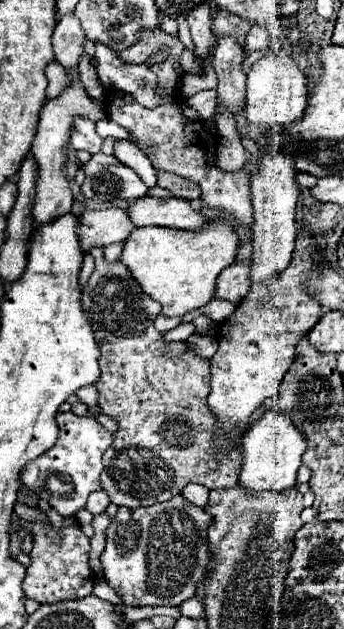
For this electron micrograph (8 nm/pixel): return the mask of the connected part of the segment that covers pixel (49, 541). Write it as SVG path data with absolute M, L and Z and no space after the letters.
M74 516L64 518L64 528L54 530L50 524L34 524L34 546L30 552L30 566L26 568L26 578L22 582L24 594L40 604L54 604L62 600L78 600L92 594L94 578L88 572L88 552L90 540L82 534Z

